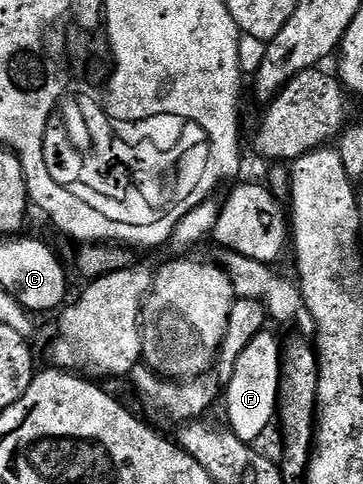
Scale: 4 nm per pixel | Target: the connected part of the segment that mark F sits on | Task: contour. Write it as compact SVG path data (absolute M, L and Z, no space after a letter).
M268 330L256 335L249 346L244 348L236 368L224 386L223 403L226 402L227 425L238 439L255 443L273 423L277 413L279 372L281 370L281 345Z

